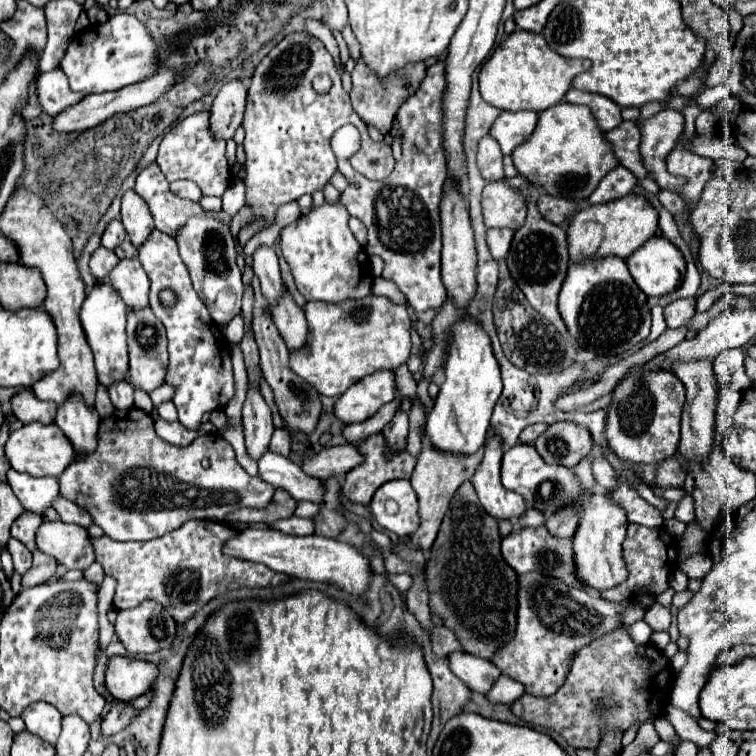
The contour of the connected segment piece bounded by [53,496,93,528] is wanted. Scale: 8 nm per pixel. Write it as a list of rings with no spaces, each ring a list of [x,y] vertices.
[[[63,496],[57,498],[57,504],[53,504],[53,508],[59,512],[61,520],[63,522],[69,522],[69,524],[77,524],[77,526],[83,526],[83,528],[89,528],[93,526],[93,518],[87,510],[79,508],[77,504],[73,504],[71,500],[65,500]]]

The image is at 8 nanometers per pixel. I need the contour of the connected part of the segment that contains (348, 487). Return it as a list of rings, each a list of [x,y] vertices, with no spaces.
[[[381,434],[367,438],[359,444],[361,452],[365,452],[365,464],[361,468],[353,468],[347,472],[343,482],[343,494],[349,502],[357,502],[369,506],[375,490],[393,480],[393,478],[409,478],[415,468],[415,458],[407,452],[405,456],[393,456],[393,460],[385,460],[385,438]]]

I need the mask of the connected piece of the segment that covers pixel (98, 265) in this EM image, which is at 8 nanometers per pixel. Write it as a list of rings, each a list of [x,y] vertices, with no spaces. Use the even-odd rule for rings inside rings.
[[[99,246],[97,252],[91,256],[91,272],[93,276],[97,276],[97,280],[107,280],[109,272],[119,264],[119,258],[115,256],[115,252],[109,252],[107,248]]]

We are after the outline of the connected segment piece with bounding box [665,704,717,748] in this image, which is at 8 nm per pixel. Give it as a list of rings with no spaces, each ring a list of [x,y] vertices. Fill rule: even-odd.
[[[671,704],[665,706],[665,718],[673,724],[675,732],[679,734],[681,740],[691,740],[699,748],[709,748],[709,744],[717,738],[717,732],[705,732],[689,714],[679,712],[679,708],[673,708]]]

